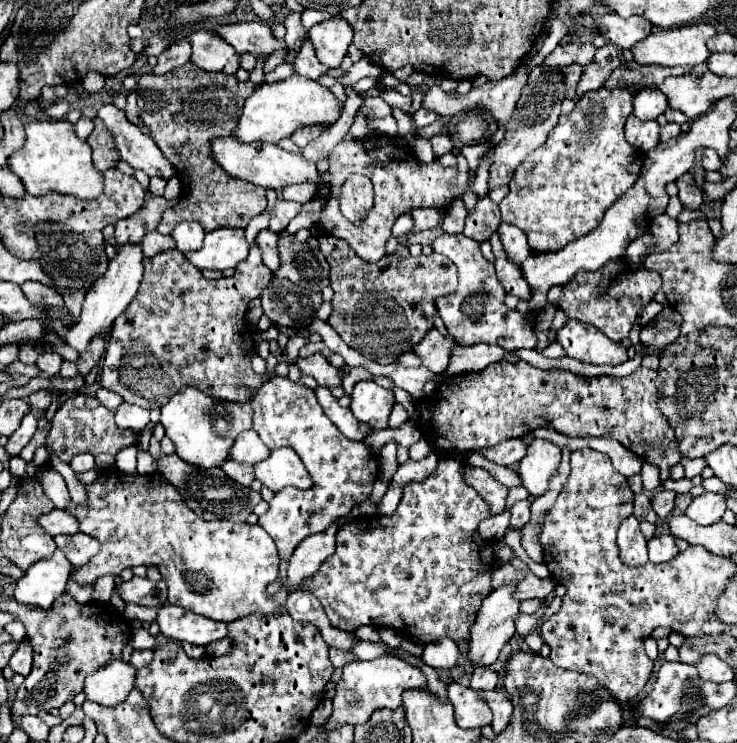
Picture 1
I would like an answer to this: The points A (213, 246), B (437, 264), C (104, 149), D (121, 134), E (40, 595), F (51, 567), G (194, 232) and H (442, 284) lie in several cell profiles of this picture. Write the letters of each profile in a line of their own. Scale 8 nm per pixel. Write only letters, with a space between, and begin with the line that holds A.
A
B H
C
D
E F
G

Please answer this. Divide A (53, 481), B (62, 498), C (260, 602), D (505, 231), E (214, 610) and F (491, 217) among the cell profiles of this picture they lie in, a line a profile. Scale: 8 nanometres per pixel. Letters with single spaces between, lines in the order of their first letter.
A B
C E
D
F

